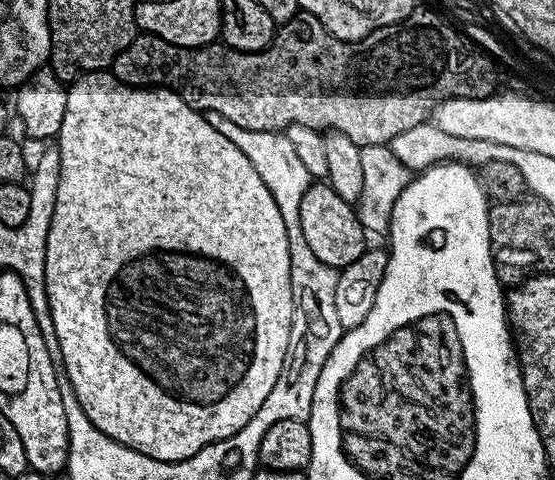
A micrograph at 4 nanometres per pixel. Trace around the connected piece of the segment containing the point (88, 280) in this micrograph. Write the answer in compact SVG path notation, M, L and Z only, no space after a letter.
M84 77L82 81L68 89L65 120L61 120L57 139L61 156L61 176L57 184L57 204L53 204L53 222L49 224L49 240L45 244L45 292L49 300L49 316L53 316L53 332L57 332L57 344L61 348L61 356L58 361L61 363L62 373L69 380L85 416L89 416L89 420L93 420L95 427L101 432L105 432L105 436L109 436L109 440L117 440L117 444L125 444L125 448L133 448L153 460L180 462L201 452L201 448L205 448L209 444L220 442L241 432L241 428L245 428L245 424L249 424L249 420L253 420L257 408L261 408L261 404L265 404L265 396L269 396L269 392L273 392L273 384L277 384L277 376L281 376L281 368L287 359L289 336L295 315L295 301L291 287L289 236L285 228L285 220L281 220L281 208L277 208L277 200L273 200L269 188L265 188L265 180L261 180L261 176L257 176L257 168L253 168L253 164L249 164L249 156L245 156L245 152L241 152L241 148L237 148L237 144L233 144L233 140L221 136L221 132L217 132L217 128L213 128L213 124L209 124L200 111L185 104L185 100L181 100L181 96L177 96L166 88L144 88L122 84L106 86L105 83L98 82L95 78L98 77Z

